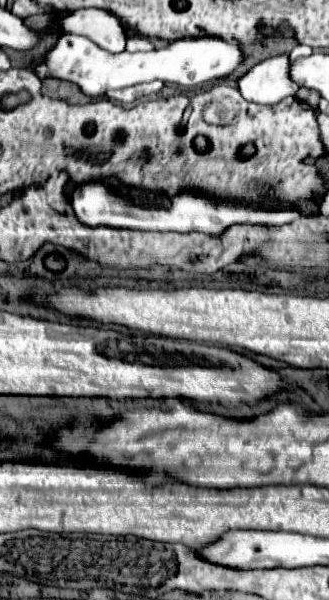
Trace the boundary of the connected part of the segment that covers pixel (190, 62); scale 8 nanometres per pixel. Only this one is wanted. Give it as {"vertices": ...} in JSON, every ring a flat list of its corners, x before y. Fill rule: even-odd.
{"vertices":[[59,33,55,47,45,53,43,61,37,63,37,67,33,67,33,73,39,79,55,77,55,79,71,81,79,85,79,89,87,97,101,97,111,89,125,89,125,87,149,83,155,79,163,81,165,85,195,89,235,73,241,63,243,63,243,53,237,45,221,37,211,37,211,35,177,39,161,49,153,49,147,53,129,53,129,51,109,53,101,49,99,45,93,45,93,41,89,41,87,37,81,37,75,33]]}

